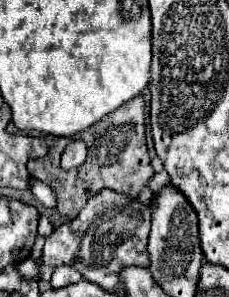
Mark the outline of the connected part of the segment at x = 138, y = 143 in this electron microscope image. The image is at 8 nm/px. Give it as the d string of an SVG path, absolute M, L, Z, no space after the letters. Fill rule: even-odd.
M136 96L128 100L122 108L118 108L114 114L104 116L100 122L90 126L84 132L74 134L72 138L56 138L48 136L44 138L50 154L38 160L28 162L28 172L32 178L48 184L56 196L58 196L58 212L60 216L74 220L78 212L86 206L86 202L98 194L104 188L110 188L118 194L126 194L130 198L136 198L140 190L146 186L146 182L152 178L154 170L150 166L150 156L146 148L146 134L144 134L144 98ZM72 140L84 140L88 148L88 158L82 166L64 170L60 168L60 154L64 146Z

